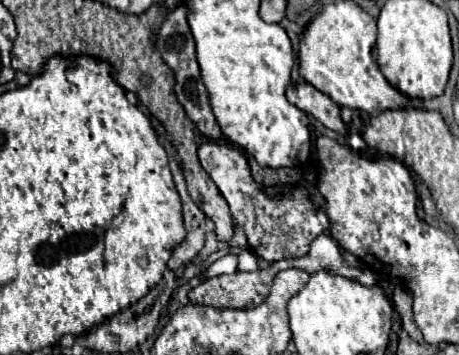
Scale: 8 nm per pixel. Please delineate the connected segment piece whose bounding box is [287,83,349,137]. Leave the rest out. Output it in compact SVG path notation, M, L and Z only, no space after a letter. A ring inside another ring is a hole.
M309 83L305 85L289 85L287 89L287 99L299 107L305 113L311 113L317 121L321 121L327 129L339 133L339 135L347 135L349 133L349 125L343 123L341 115L339 115L339 105L333 103L325 93L317 91L315 87L311 87Z

